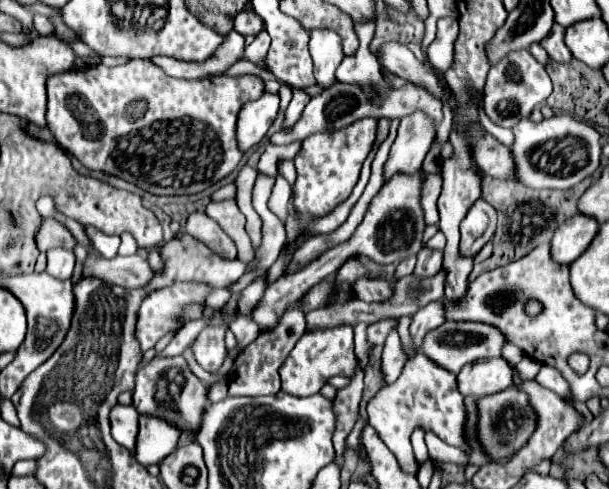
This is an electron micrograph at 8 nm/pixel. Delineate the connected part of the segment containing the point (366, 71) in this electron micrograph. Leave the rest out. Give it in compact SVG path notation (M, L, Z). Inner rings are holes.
M366 22L357 24L355 33L360 40L360 46L354 56L346 56L340 64L340 70L336 72L336 78L340 82L352 82L352 84L376 84L376 88L390 90L390 84L384 80L380 72L380 64L370 54L369 44L373 38L375 23Z

